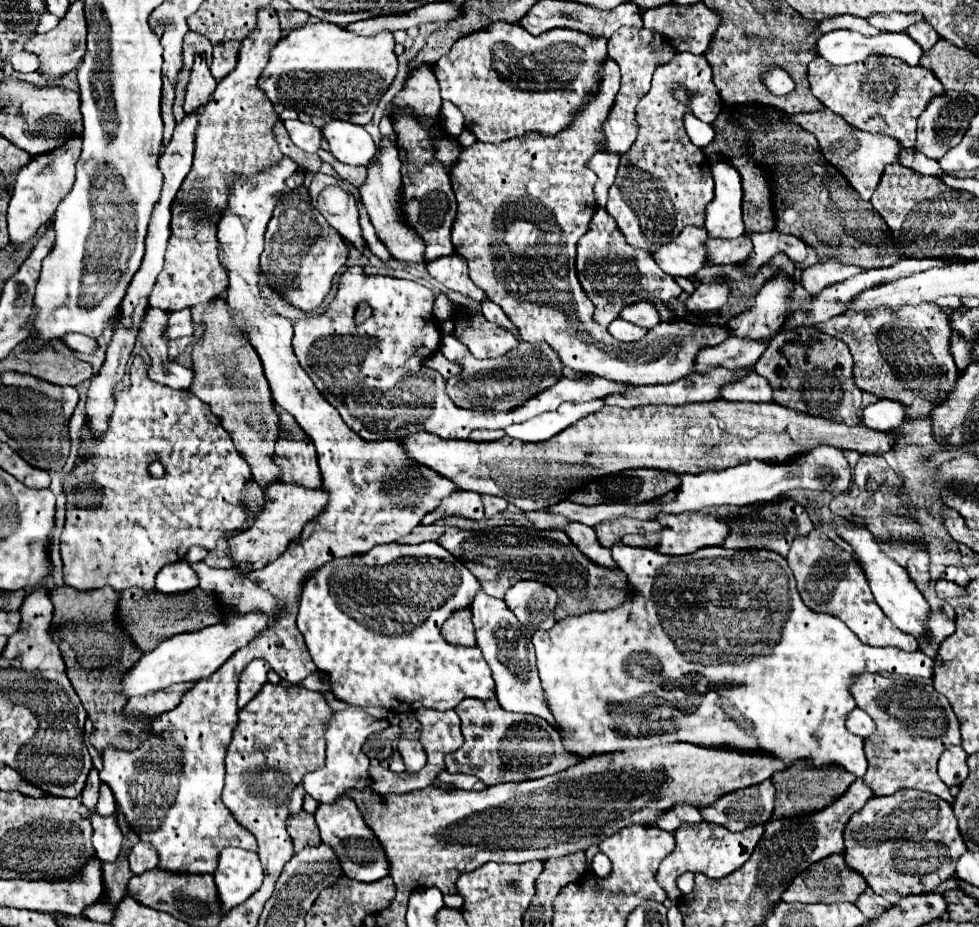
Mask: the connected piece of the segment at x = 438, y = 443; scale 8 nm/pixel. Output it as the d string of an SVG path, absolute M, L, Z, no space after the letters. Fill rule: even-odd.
M717 399L681 407L603 407L599 413L577 421L563 433L541 443L527 443L507 435L497 441L477 443L469 439L441 439L421 431L405 437L403 447L413 459L451 479L463 491L497 495L521 511L537 511L567 499L591 479L625 469L661 469L685 475L721 471L753 459L783 465L817 445L835 445L837 449L857 451L859 455L883 455L901 437L897 431L877 433L863 425L851 427L777 403L729 403ZM665 447L669 447L669 455L661 455Z

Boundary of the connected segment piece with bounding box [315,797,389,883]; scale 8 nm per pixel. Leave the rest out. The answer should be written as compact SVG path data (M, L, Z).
M341 797L331 805L319 805L315 813L315 821L321 831L321 839L335 849L343 873L349 879L371 883L389 875L389 861L385 861L385 851L381 849L381 843L377 841L375 833L365 825L361 811L357 809L351 797Z

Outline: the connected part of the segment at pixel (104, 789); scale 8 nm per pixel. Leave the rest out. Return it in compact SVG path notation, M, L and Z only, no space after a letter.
M101 783L101 787L99 787L99 803L97 803L97 807L95 807L95 811L99 813L99 815L113 815L117 809L115 809L115 801L113 801L113 793L111 793L111 789L109 789L109 785L103 785Z

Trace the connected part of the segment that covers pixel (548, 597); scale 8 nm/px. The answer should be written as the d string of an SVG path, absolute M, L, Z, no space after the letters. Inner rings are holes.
M519 581L505 593L503 599L527 629L547 631L555 625L553 611L557 605L557 593L553 587L539 581Z

